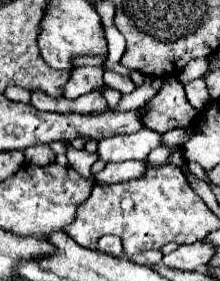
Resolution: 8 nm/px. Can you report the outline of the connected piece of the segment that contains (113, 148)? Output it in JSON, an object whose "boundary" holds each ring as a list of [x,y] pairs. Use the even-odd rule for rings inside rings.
{"boundary":[[[141,129],[133,135],[117,135],[99,141],[99,159],[105,163],[127,161],[127,159],[147,159],[147,155],[161,145],[161,135],[149,129]]]}

